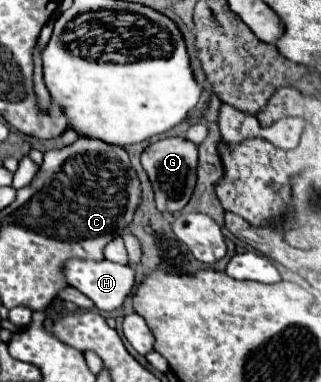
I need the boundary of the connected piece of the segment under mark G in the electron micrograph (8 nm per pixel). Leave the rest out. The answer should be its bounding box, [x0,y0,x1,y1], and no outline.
[141,137,197,213]

